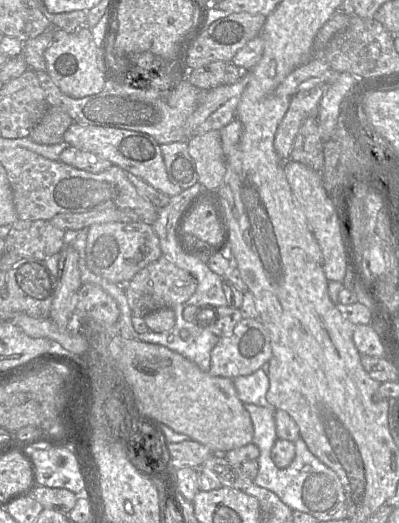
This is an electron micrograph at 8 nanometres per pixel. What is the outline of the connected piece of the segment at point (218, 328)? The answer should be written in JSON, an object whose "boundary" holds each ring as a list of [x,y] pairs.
{"boundary":[[[201,306],[198,307],[198,311],[194,315],[193,322],[201,328],[204,328],[216,336],[224,337],[229,336],[236,324],[242,319],[242,314],[239,309],[233,307],[218,307],[213,306]]]}

